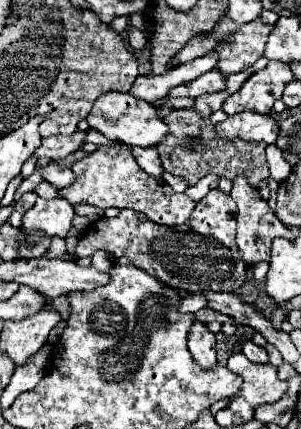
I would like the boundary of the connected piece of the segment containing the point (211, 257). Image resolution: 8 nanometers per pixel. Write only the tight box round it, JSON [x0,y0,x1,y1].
[73,188,247,292]

